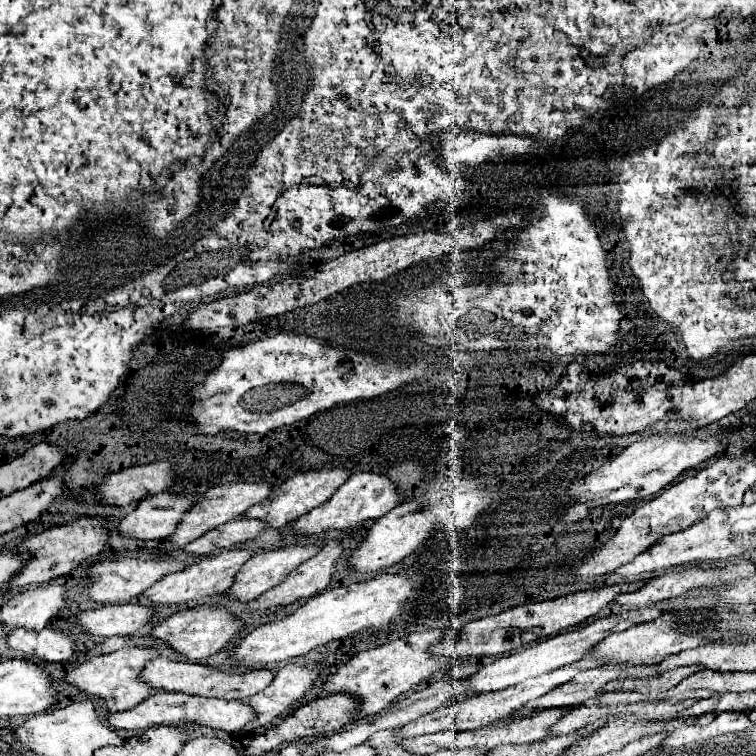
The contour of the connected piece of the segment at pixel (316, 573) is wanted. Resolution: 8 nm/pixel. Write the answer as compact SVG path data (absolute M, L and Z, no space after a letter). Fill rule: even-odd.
M331 540L315 558L303 562L293 574L289 574L289 578L285 578L285 582L275 586L275 590L267 590L257 600L249 602L249 610L269 610L271 606L293 604L301 598L311 598L323 592L329 586L341 556L341 540Z

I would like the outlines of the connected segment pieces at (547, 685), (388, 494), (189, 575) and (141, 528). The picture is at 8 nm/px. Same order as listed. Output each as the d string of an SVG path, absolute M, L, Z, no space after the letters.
M583 658L579 662L573 662L569 666L563 666L563 668L557 668L557 670L551 670L549 674L543 674L539 678L531 678L531 680L525 680L525 682L519 682L517 686L509 686L507 690L495 690L495 692L487 692L487 694L479 694L477 698L469 698L469 700L463 700L463 702L457 702L453 706L443 706L431 714L425 714L425 718L419 718L417 722L411 722L407 726L401 728L399 736L405 736L405 738L413 738L413 736L421 736L421 734L433 734L433 732L443 732L443 730L475 730L475 728L481 728L481 726L487 726L489 722L497 720L497 718L505 718L509 716L513 710L517 710L519 706L531 702L531 700L537 700L539 696L547 694L549 690L565 684L571 680L571 676L575 676L577 672L581 670L587 670L587 668L595 668L595 666L603 666L603 658Z
M355 472L327 502L319 504L293 524L295 534L321 534L327 530L349 530L365 520L381 518L397 504L405 502L405 494L385 476L375 472Z
M233 546L233 548L225 548L225 550L221 550L217 554L211 554L211 556L203 556L201 560L187 566L185 570L179 570L179 572L173 572L173 574L167 574L165 578L161 578L161 582L157 582L157 586L153 586L153 590L145 592L145 598L153 606L159 606L159 604L169 604L171 606L171 604L197 602L197 600L201 600L205 596L225 592L225 590L229 590L233 586L235 576L241 570L241 566L255 554L257 552L251 550L251 548Z
M157 494L139 502L137 510L127 514L119 532L125 536L135 536L141 540L163 540L169 538L185 512L197 504L199 496L195 494Z

